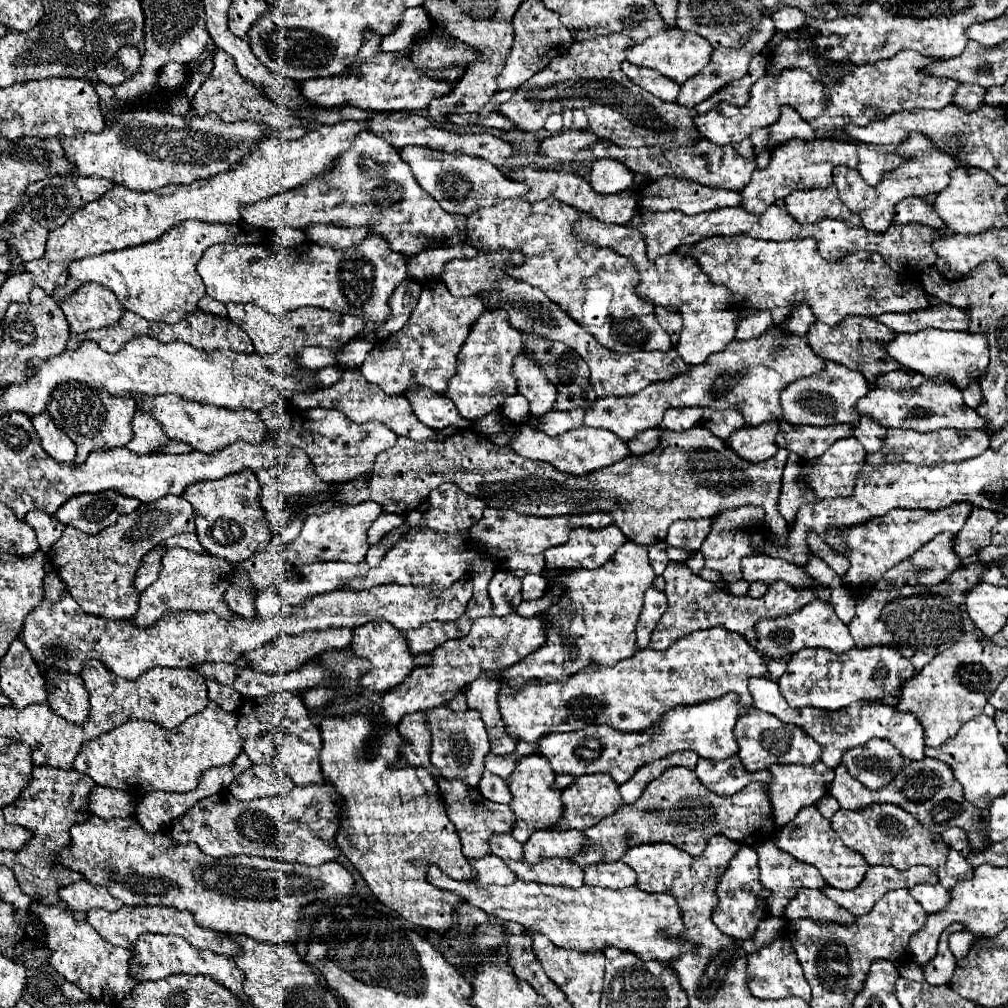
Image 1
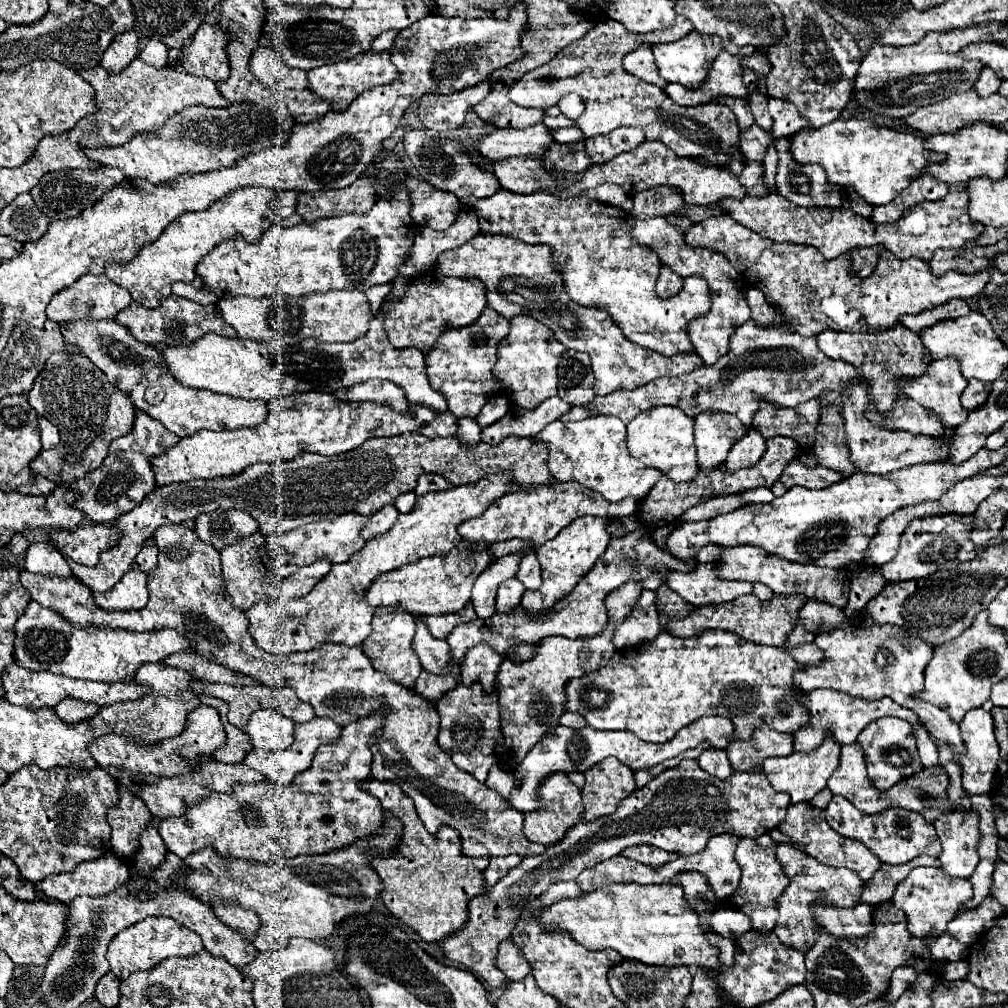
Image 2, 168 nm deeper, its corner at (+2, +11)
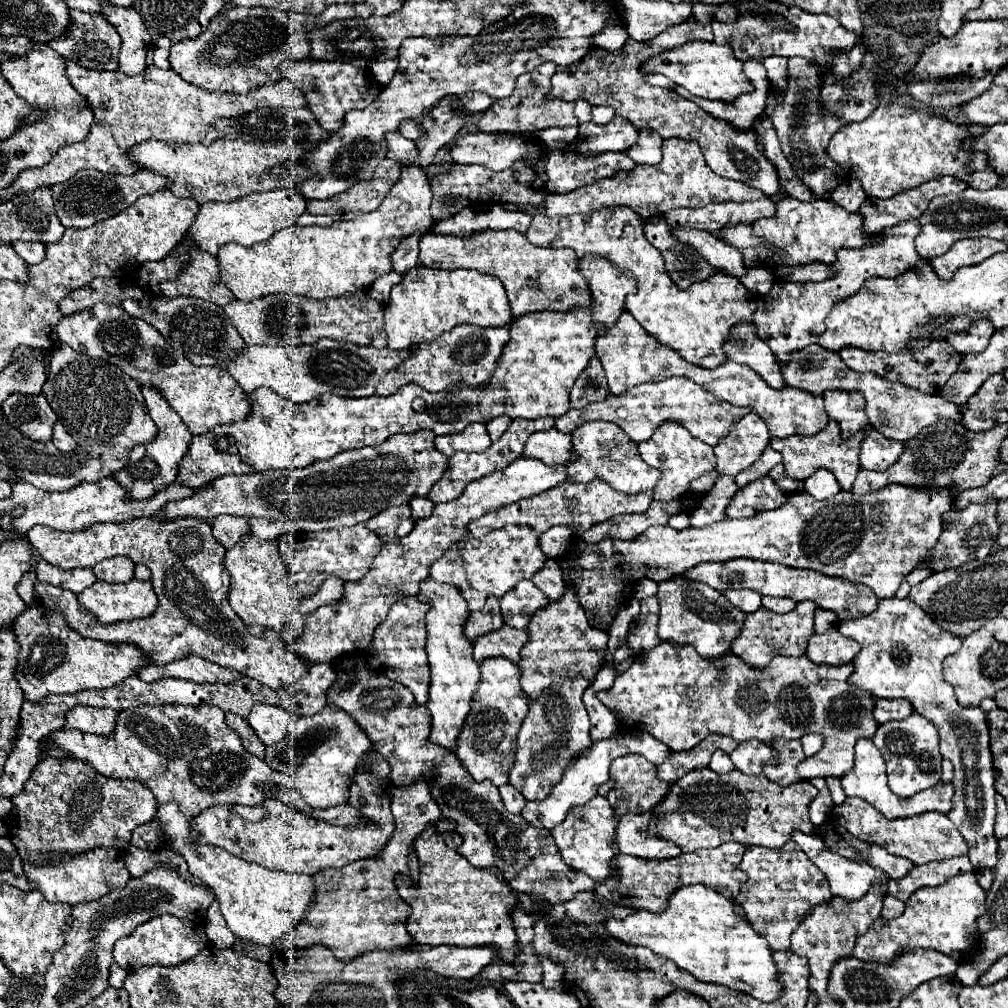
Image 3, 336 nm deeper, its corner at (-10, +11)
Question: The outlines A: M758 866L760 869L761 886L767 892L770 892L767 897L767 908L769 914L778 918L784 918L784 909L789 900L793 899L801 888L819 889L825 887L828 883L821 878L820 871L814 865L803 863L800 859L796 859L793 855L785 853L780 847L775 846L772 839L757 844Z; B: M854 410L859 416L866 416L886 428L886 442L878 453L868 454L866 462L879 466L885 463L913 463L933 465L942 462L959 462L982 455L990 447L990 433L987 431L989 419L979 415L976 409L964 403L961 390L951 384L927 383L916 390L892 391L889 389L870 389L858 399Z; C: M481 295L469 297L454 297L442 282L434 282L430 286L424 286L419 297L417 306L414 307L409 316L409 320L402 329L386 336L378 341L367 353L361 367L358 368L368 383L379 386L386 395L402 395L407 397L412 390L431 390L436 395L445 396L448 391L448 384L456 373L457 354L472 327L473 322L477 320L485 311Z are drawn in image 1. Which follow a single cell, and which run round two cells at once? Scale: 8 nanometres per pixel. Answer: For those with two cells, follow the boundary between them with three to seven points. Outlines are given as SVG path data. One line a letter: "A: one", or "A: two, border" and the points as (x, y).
A: one
B: two, border (886, 429), (898, 426), (921, 432), (943, 427), (957, 428), (959, 430), (986, 430)
C: one

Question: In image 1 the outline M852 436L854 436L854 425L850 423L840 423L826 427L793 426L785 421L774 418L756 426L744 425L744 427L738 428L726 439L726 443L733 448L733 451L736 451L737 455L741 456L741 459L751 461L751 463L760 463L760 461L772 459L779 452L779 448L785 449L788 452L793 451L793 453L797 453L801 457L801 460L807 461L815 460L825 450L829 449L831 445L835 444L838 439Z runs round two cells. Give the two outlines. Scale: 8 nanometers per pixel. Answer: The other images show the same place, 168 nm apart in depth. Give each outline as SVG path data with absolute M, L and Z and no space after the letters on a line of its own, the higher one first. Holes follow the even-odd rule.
M769 419L756 426L744 425L733 431L726 443L736 451L741 459L760 463L772 459L779 452L776 435L779 432L779 420Z
M779 420L779 432L776 443L779 448L797 453L803 461L811 460L822 455L825 450L835 444L838 439L854 436L854 425L840 423L826 427L793 426Z

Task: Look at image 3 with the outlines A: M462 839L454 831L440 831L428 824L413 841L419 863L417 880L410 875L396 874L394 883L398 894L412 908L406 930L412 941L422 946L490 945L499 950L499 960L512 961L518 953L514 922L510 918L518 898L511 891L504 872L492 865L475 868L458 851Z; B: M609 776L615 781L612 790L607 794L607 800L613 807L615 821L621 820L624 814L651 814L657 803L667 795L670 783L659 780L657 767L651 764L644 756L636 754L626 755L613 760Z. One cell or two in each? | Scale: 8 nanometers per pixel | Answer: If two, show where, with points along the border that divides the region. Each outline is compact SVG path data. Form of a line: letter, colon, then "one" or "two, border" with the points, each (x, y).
A: one
B: one

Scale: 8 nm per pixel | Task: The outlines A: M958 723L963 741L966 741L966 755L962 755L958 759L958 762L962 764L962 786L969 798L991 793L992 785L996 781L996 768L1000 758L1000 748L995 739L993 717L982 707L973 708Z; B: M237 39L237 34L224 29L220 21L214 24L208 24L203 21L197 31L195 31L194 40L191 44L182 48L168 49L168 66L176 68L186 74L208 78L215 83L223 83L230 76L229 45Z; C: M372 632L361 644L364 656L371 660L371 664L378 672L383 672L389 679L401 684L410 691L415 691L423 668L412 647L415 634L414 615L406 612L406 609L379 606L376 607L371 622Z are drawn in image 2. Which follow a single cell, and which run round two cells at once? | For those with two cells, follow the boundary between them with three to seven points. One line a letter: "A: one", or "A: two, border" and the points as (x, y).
A: one
B: one
C: one

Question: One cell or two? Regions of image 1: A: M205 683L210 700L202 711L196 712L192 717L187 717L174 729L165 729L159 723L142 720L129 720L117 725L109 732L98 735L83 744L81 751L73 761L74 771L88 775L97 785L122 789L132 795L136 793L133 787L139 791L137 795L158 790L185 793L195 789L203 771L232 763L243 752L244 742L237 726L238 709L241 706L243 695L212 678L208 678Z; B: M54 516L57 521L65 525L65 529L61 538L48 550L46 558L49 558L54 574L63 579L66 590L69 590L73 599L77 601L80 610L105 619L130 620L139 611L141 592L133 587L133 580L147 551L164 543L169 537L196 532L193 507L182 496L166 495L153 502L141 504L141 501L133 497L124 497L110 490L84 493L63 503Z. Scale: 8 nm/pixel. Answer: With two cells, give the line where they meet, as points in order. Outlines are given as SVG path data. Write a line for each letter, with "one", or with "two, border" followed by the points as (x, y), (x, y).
A: two, border (209, 700), (213, 700), (224, 710), (237, 713)
B: two, border (141, 504), (94, 534), (68, 524), (65, 526)

